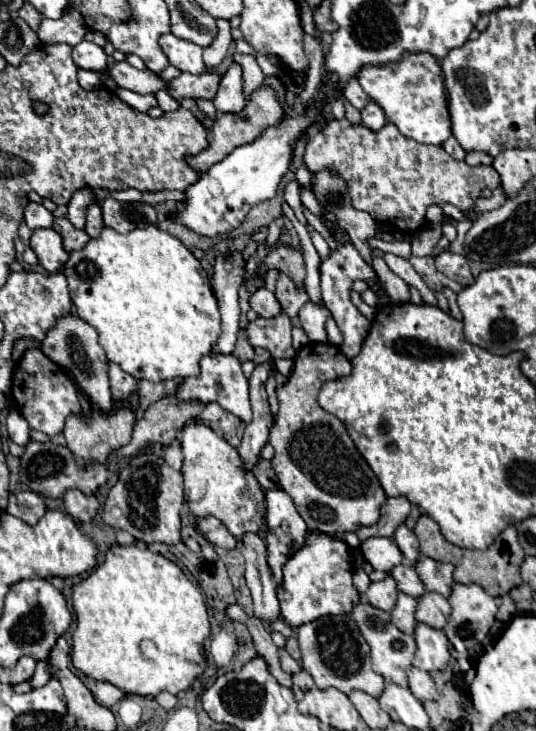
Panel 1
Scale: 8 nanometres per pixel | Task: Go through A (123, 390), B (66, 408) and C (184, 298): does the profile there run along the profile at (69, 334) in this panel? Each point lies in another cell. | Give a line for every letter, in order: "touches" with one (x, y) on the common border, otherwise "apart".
A: touches (110, 385)
B: touches (52, 360)
C: touches (96, 332)

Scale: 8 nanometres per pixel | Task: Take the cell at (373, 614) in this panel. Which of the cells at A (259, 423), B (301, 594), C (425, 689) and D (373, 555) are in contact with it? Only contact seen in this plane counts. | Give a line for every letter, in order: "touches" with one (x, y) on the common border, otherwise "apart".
A: apart
B: touches (353, 604)
C: touches (406, 676)
D: apart

